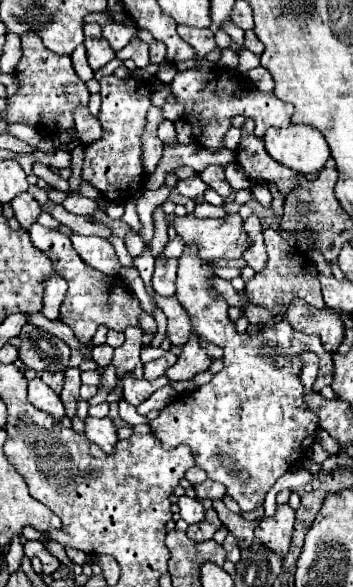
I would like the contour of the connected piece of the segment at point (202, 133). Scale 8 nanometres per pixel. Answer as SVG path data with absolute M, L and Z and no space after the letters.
M214 68L208 74L204 74L200 70L179 71L171 82L170 88L172 94L178 98L178 102L186 104L184 120L192 126L194 138L210 150L218 150L224 146L222 138L224 138L226 130L232 126L230 118L236 114L255 118L256 136L263 138L268 128L286 128L290 124L290 118L294 112L294 106L278 100L274 96L274 92L250 90L244 84L244 78L240 74L236 74L234 70Z

